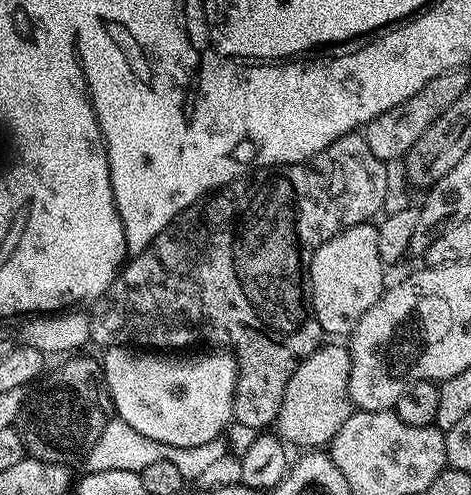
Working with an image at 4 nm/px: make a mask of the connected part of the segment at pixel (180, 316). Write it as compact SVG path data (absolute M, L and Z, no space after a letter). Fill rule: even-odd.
M362 132L347 133L341 139L329 143L325 151L321 151L310 161L301 165L272 165L269 169L257 169L231 181L222 189L206 196L196 205L190 205L179 217L174 217L145 247L145 251L134 254L120 268L113 283L106 289L99 300L90 306L91 314L91 341L94 344L110 347L113 345L125 345L128 347L146 347L151 351L183 351L188 347L195 347L198 341L208 341L211 347L226 347L235 354L235 360L239 363L239 379L235 388L235 421L245 423L245 427L253 427L256 431L266 430L266 425L274 426L279 419L281 411L281 399L285 399L285 387L289 387L289 379L293 371L307 358L313 355L324 340L325 334L321 323L317 323L315 312L311 306L309 292L309 278L311 276L311 254L321 243L325 243L333 235L337 235L342 229L348 229L354 225L366 225L372 220L375 212L379 213L383 208L386 197L386 164L373 151L369 151L369 143Z

